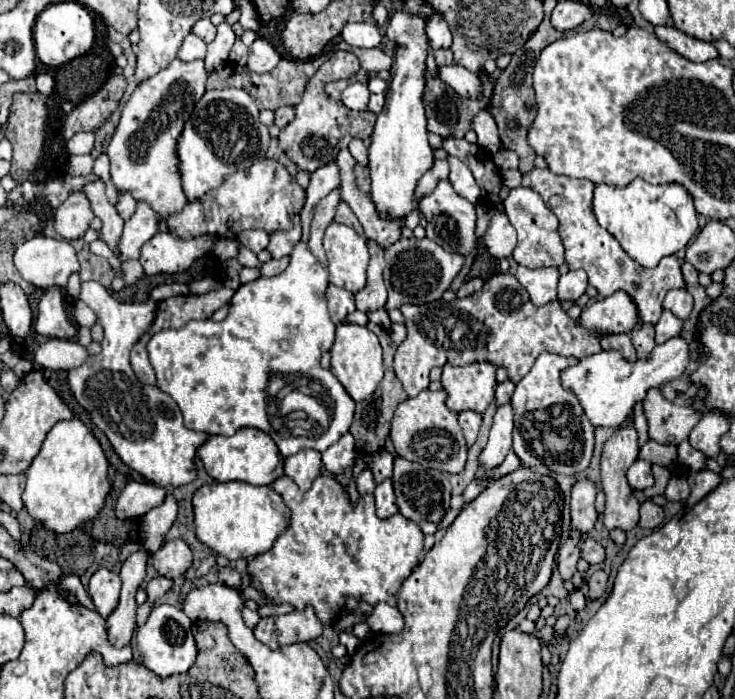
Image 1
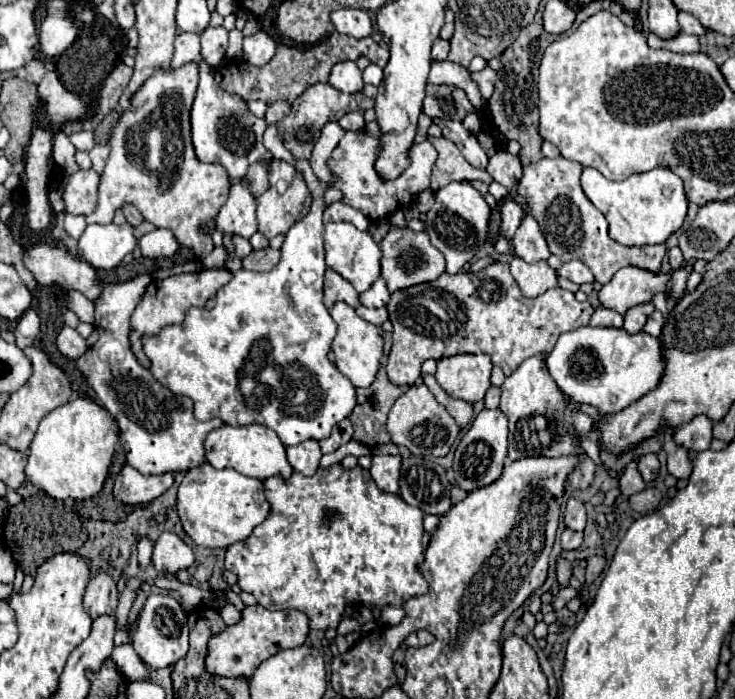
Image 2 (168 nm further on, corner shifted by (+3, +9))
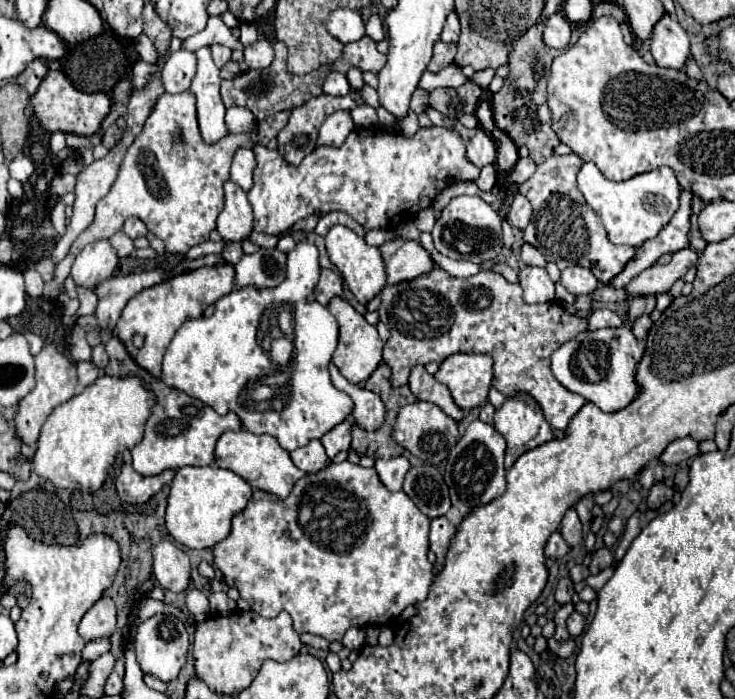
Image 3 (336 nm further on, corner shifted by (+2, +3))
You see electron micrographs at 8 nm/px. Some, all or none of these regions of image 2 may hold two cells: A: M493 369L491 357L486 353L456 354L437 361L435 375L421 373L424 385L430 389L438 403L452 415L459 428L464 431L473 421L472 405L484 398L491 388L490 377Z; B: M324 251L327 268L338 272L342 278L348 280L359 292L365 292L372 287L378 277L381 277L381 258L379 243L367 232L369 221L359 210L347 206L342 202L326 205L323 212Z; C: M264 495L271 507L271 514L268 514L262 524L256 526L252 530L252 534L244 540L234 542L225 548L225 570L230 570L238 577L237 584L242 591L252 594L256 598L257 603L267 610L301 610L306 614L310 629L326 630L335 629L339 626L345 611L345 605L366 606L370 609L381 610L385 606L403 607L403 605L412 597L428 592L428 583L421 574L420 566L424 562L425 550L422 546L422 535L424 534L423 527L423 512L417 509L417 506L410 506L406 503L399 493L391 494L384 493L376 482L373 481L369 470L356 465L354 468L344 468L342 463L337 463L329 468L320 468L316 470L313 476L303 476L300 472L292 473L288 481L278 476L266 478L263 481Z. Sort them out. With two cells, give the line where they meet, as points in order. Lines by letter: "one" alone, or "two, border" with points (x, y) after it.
A: two, border (435, 375), (435, 380), (446, 392), (453, 397), (458, 397), (472, 404)
B: two, border (325, 225), (329, 221), (348, 221), (358, 229), (366, 231)
C: one

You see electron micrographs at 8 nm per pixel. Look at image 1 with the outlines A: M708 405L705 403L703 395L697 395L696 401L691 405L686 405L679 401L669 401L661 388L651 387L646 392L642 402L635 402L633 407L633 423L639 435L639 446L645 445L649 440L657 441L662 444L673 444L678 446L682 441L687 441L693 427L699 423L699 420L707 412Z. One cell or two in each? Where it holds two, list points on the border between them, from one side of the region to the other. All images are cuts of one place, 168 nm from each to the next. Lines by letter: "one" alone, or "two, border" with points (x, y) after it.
A: two, border (642, 402), (647, 423), (647, 435), (650, 439)

